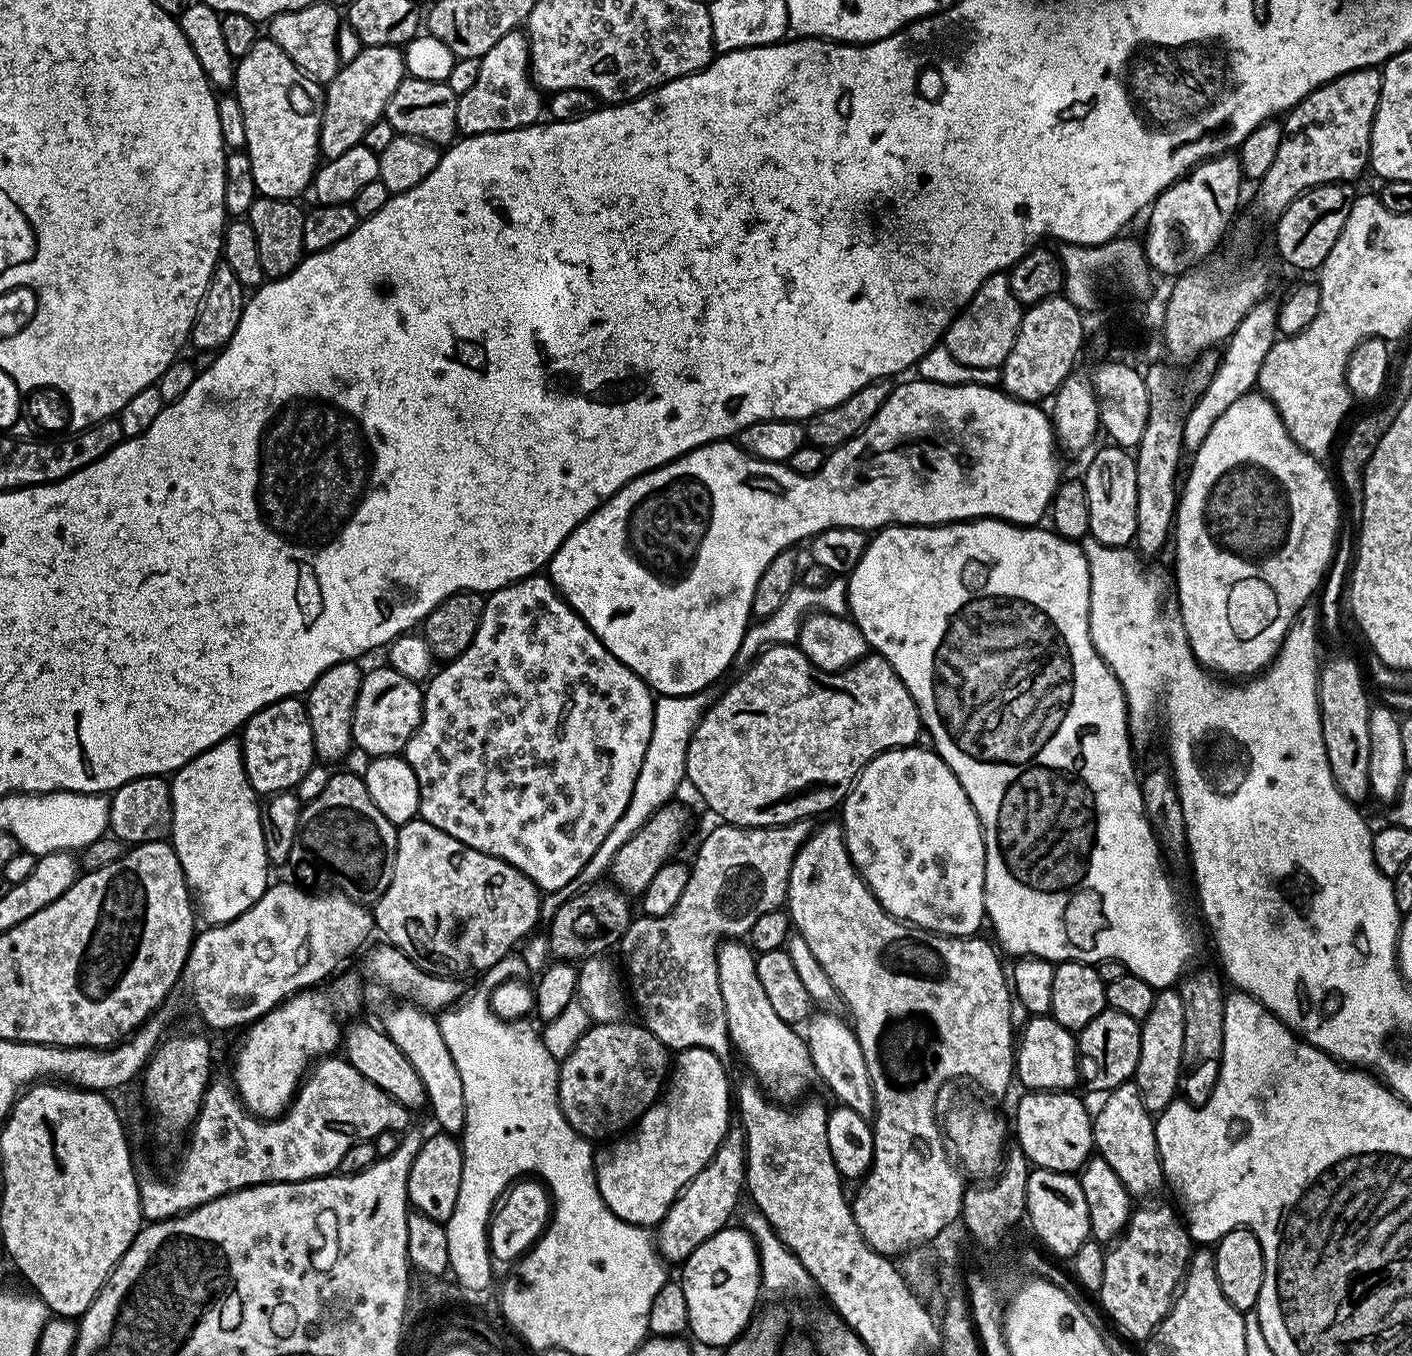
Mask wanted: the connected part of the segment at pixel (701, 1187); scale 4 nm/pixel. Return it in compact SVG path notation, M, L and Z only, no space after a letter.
M729 1127L714 1158L710 1158L707 1166L680 1191L680 1197L673 1202L666 1218L662 1218L655 1229L656 1247L665 1261L683 1262L687 1256L694 1254L694 1250L698 1250L698 1246L702 1246L702 1242L706 1242L706 1238L729 1227L731 1220L728 1219L731 1218L740 1195L743 1197L746 1192L744 1171L747 1157L743 1128Z

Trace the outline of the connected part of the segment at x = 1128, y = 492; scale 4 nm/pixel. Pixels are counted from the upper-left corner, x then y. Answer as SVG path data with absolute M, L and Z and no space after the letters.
M1119 446L1097 447L1091 453L1092 461L1082 473L1086 486L1086 498L1090 498L1091 539L1111 548L1123 548L1136 539L1136 507L1138 506L1138 474L1136 457Z

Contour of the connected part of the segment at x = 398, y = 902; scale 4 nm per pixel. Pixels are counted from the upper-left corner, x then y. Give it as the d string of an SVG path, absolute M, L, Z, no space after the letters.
M417 818L399 825L396 829L394 874L390 878L390 886L386 886L386 894L382 894L382 898L376 901L374 905L374 928L377 933L381 932L384 935L383 939L387 943L391 944L393 948L399 948L400 951L405 952L410 958L414 954L426 954L433 961L444 960L445 966L453 968L456 972L468 972L473 968L476 974L483 974L500 959L512 954L517 947L515 944L519 940L526 939L535 930L536 923L541 923L541 903L542 893L540 889L537 888L536 883L530 878L526 878L526 874L522 874L522 870L518 870L512 864L507 864L505 860L494 858L482 850L474 850L470 846L458 842L458 838L438 830L438 826L430 826L430 822Z

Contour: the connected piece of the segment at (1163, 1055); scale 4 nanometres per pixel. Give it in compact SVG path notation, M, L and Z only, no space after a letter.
M1175 987L1157 991L1154 1006L1150 1006L1150 1014L1146 1014L1140 1026L1140 1057L1134 1077L1148 1112L1159 1114L1164 1111L1166 1105L1177 1099L1183 1041L1184 1007L1179 991Z

